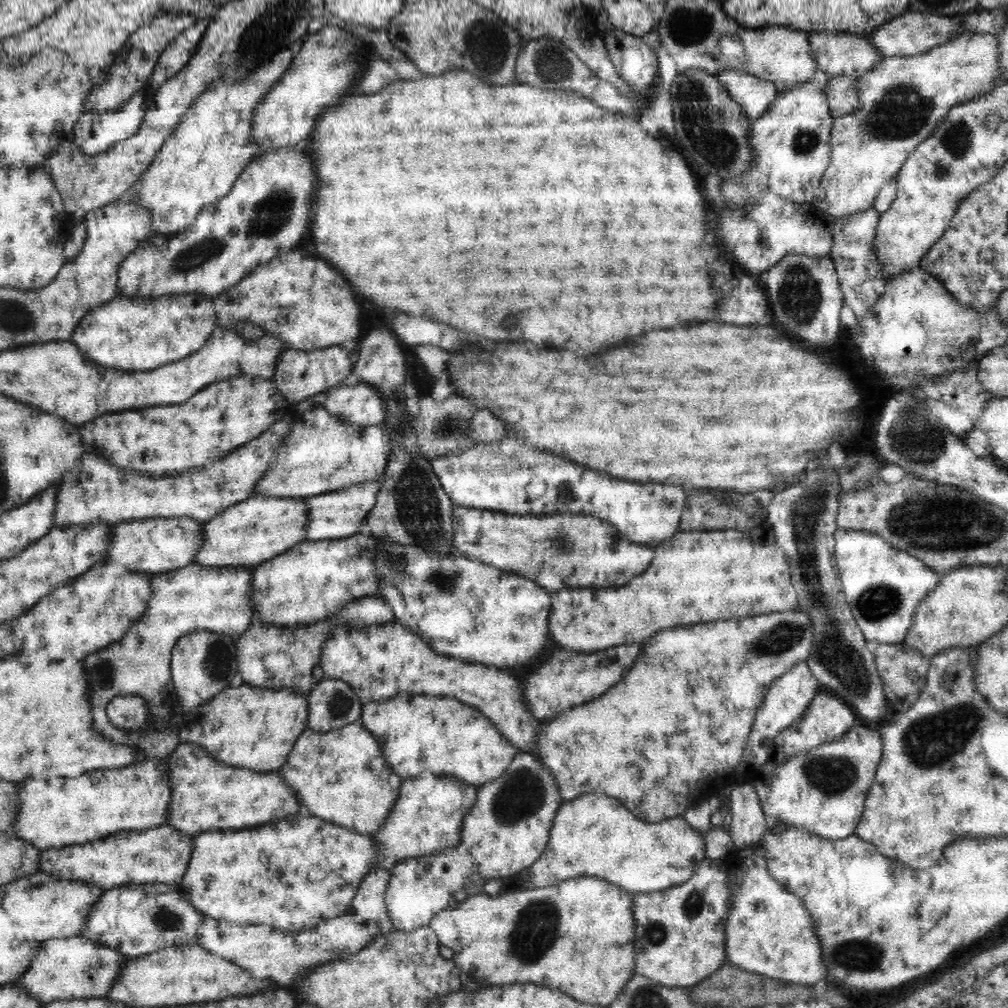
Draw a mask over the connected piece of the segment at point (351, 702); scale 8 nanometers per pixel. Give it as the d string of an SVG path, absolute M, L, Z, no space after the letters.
M323 678L308 695L308 727L312 730L328 732L361 720L363 704L345 680Z

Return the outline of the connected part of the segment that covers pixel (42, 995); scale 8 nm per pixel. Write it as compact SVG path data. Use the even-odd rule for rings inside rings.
M80 934L52 938L40 944L36 958L32 958L32 964L15 984L43 1004L58 1000L102 998L116 985L116 978L120 976L122 964L127 959L124 954Z

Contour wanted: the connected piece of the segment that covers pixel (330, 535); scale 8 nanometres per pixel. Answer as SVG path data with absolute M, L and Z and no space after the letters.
M381 481L360 482L358 485L344 486L332 493L308 497L306 505L309 513L304 540L331 541L332 539L343 539L359 532L358 526L364 522L367 514L376 505L380 487Z

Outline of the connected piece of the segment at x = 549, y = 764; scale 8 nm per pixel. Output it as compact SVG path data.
M802 610L782 612L782 614L766 614L766 616L756 616L756 618L730 618L730 620L718 620L712 624L708 622L708 624L698 624L698 626L664 630L642 646L644 652L640 654L640 658L636 660L632 670L624 678L621 678L618 684L612 686L606 694L601 694L600 698L596 698L588 704L574 706L571 710L546 720L538 733L537 746L533 754L540 760L540 763L546 765L547 770L550 770L564 801L574 800L584 793L600 791L609 797L617 798L636 817L649 823L683 815L702 801L723 793L725 785L733 779L734 768L739 765L743 757L756 712L764 702L764 696L768 694L770 685L782 674L786 674L792 666L796 666L798 662L807 662L808 656L812 652L812 646L814 646L814 627L812 627L812 621L808 614Z

